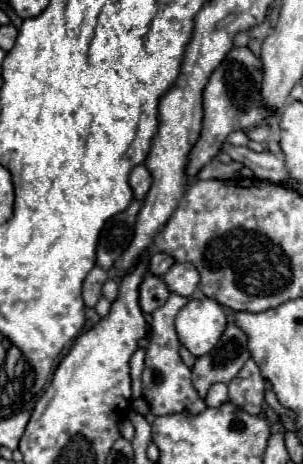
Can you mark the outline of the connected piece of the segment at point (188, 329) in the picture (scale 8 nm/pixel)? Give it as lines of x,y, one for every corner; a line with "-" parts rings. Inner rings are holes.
191,298
175,320
179,342
193,354
207,354
221,338
227,326
227,316
219,302
211,298

